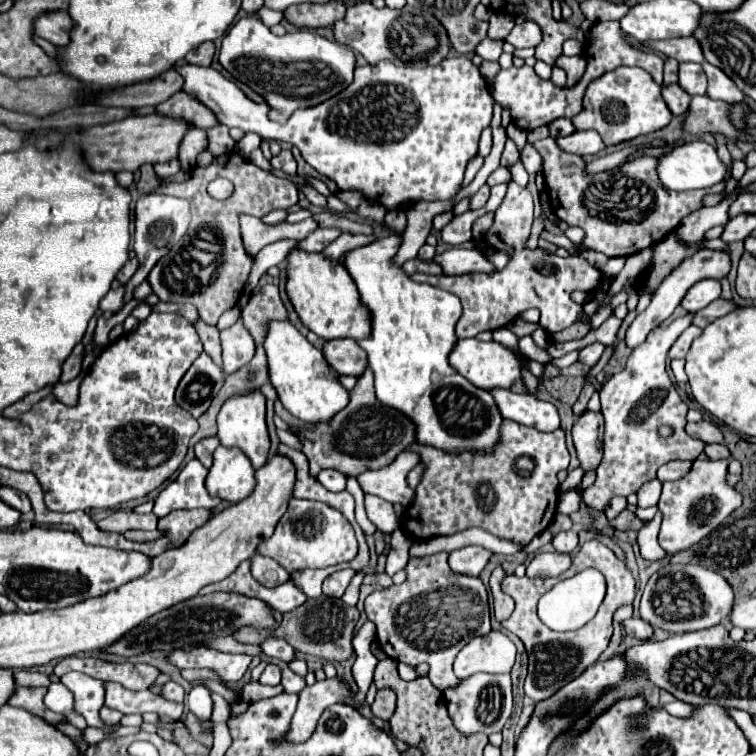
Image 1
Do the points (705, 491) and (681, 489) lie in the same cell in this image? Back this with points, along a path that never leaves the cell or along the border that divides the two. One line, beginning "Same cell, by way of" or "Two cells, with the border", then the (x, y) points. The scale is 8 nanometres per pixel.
Same cell, by way of (693, 490)

